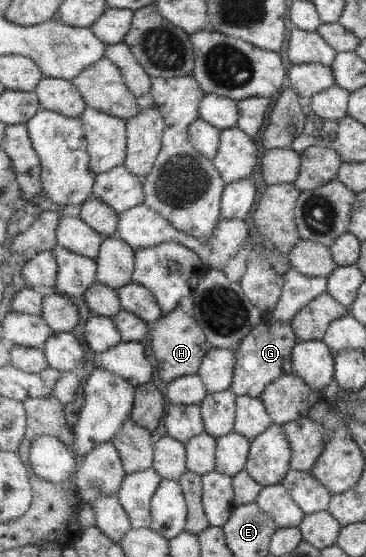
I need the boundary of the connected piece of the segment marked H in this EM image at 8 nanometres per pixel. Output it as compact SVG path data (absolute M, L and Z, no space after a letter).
M180 307L165 313L153 323L149 344L155 360L158 362L159 374L162 374L162 380L166 384L170 384L174 379L184 375L198 374L203 358L213 349L203 328L200 328L199 322L193 315L186 314Z

